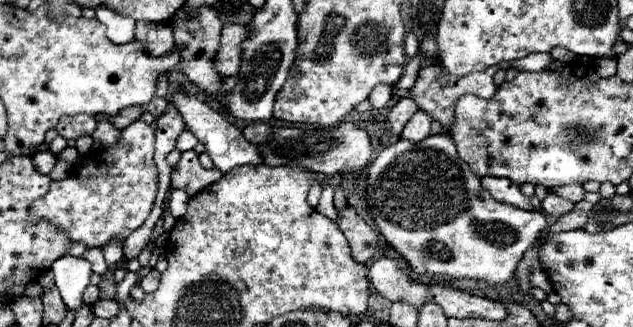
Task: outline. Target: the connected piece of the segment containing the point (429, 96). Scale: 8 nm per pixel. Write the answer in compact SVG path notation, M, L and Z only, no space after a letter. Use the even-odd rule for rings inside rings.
M428 62L420 74L418 74L418 80L416 84L412 86L410 94L412 94L412 100L418 104L418 108L422 112L426 112L432 120L440 122L444 132L450 132L452 126L454 126L454 108L456 108L456 102L460 100L460 96L464 94L474 94L478 98L484 98L484 100L490 100L496 92L496 84L492 80L492 76L496 74L498 66L492 66L488 68L486 72L472 72L468 76L454 76L454 74L440 74L438 68L436 68L438 62Z

